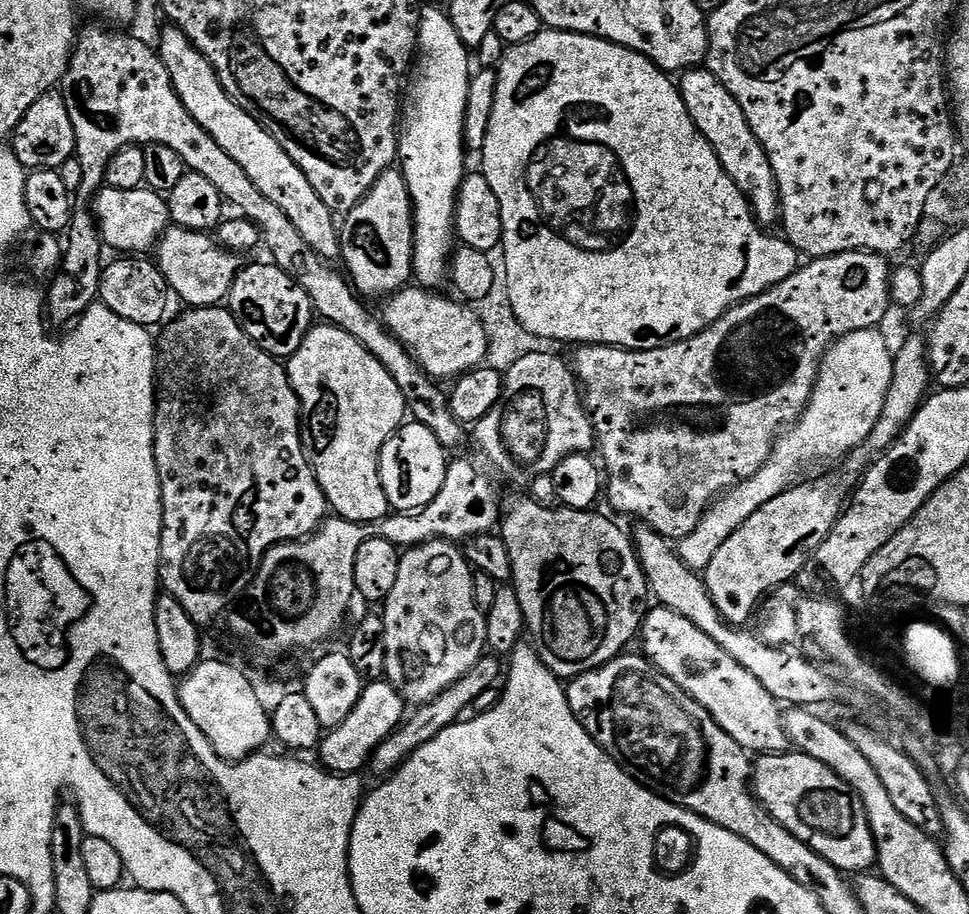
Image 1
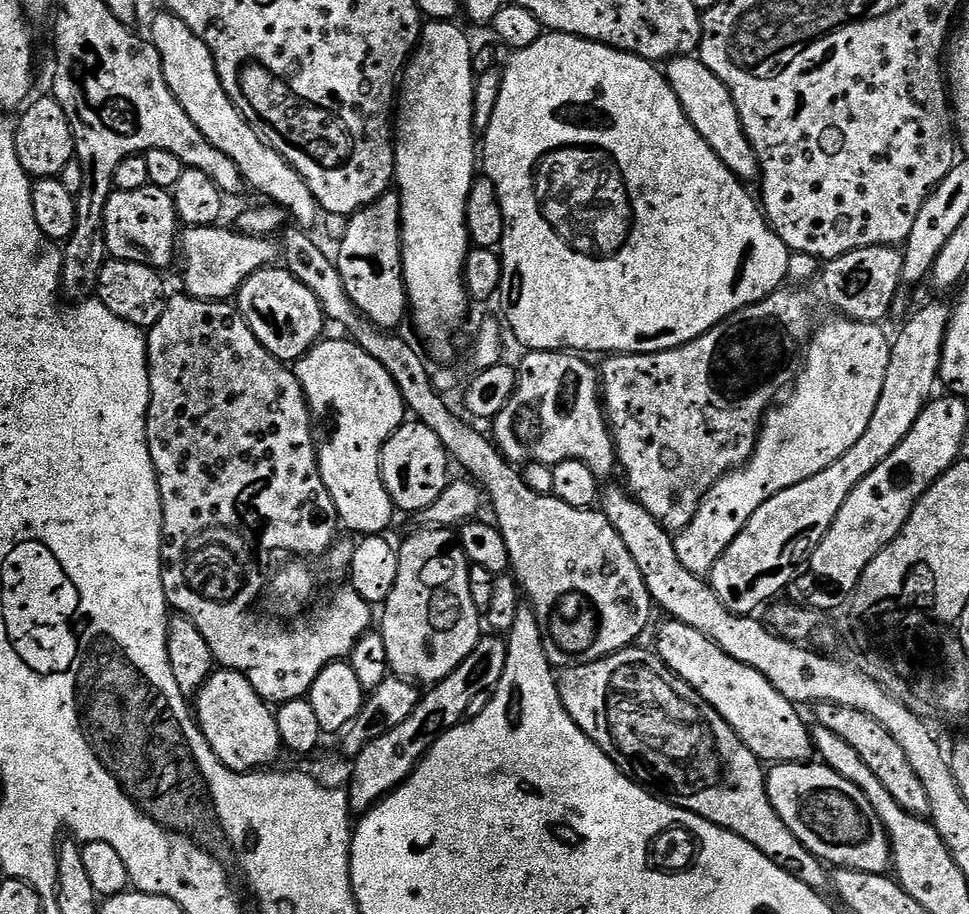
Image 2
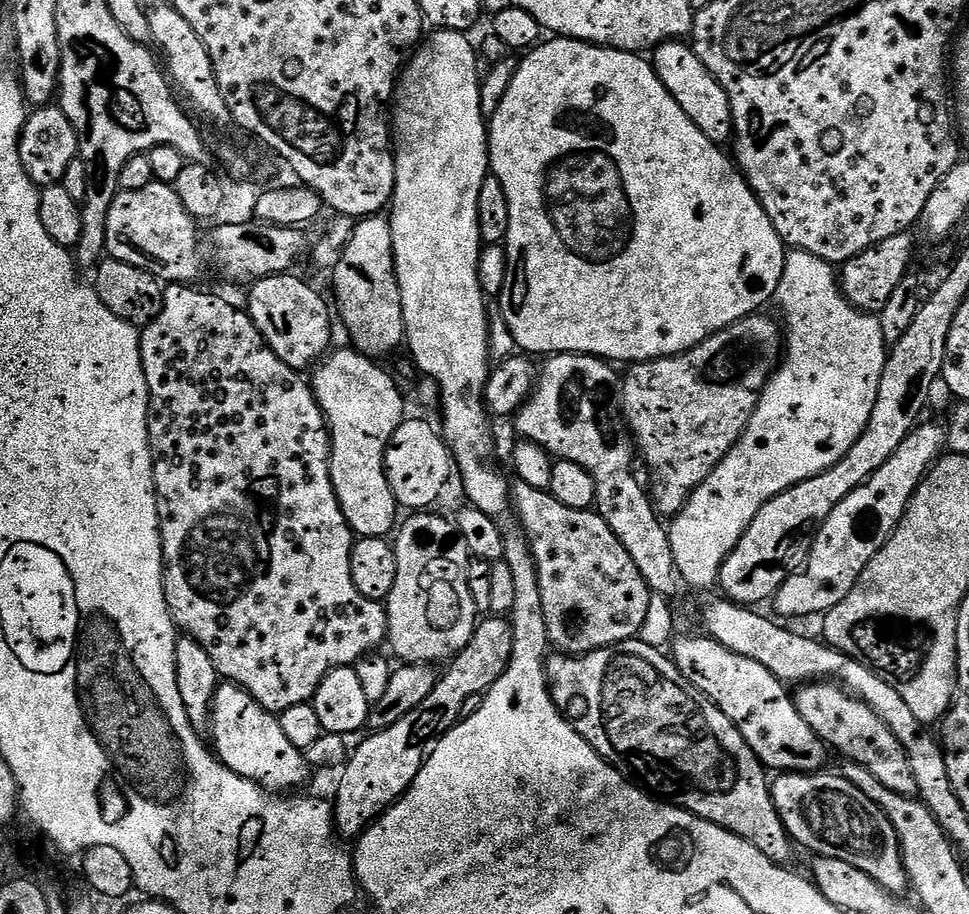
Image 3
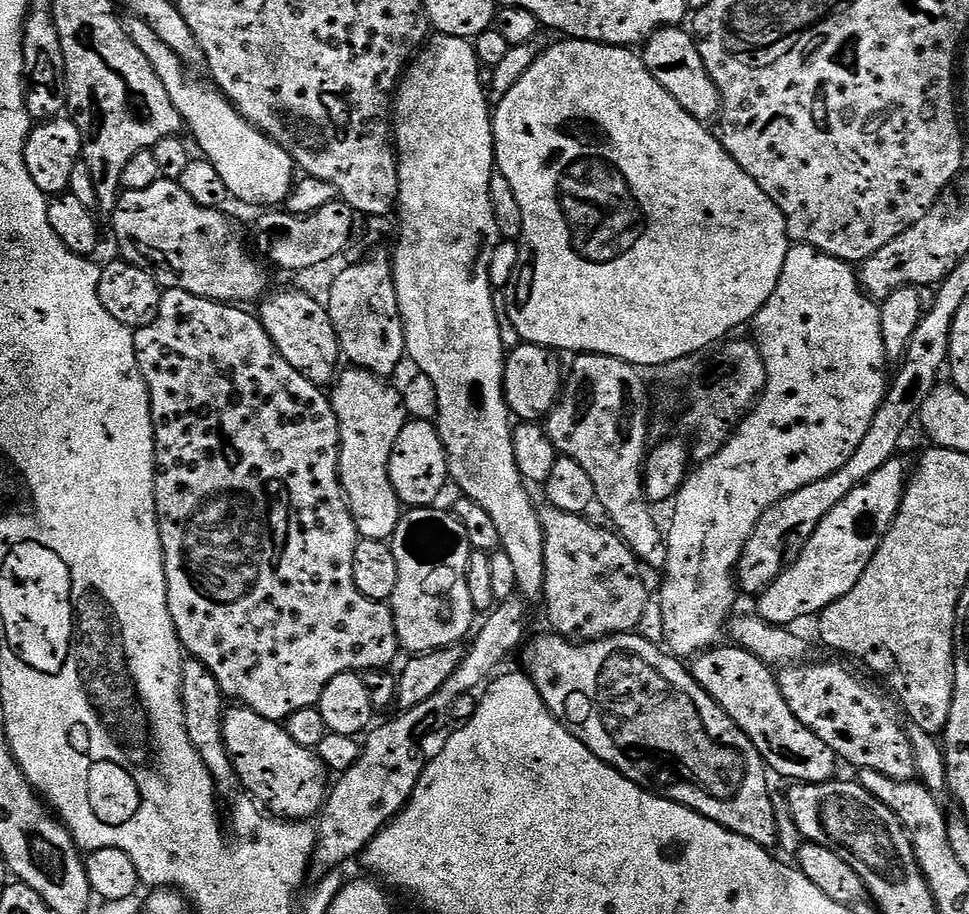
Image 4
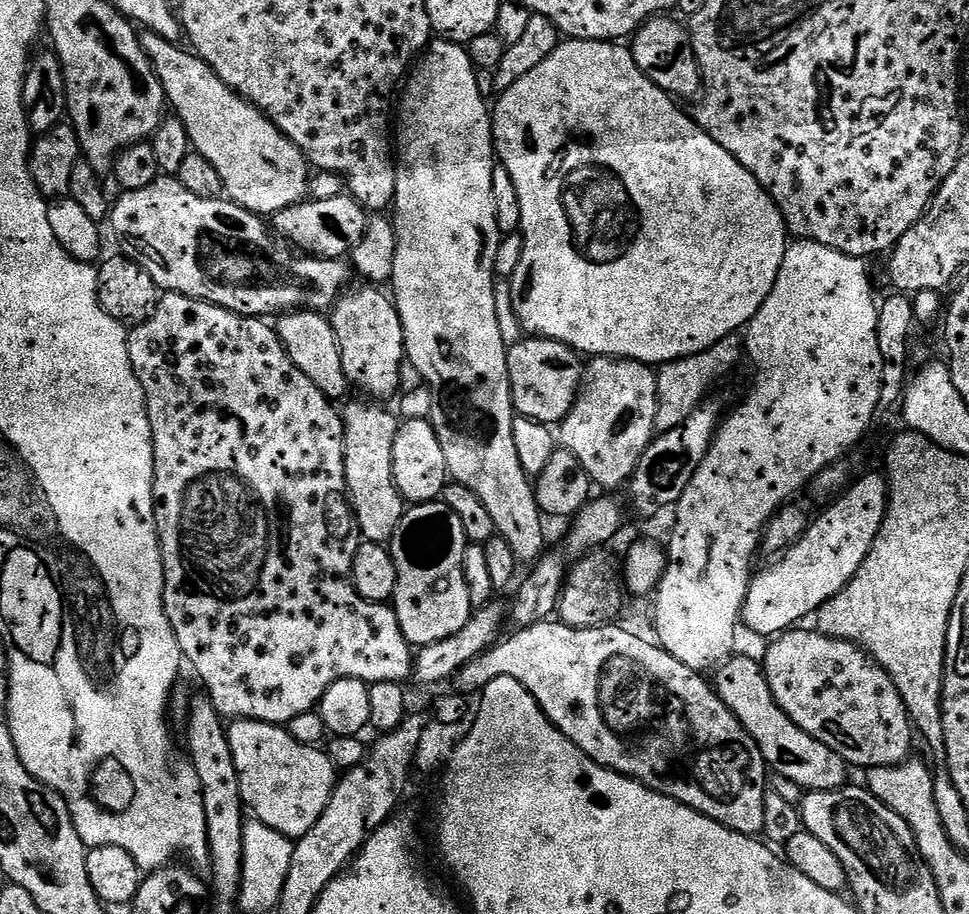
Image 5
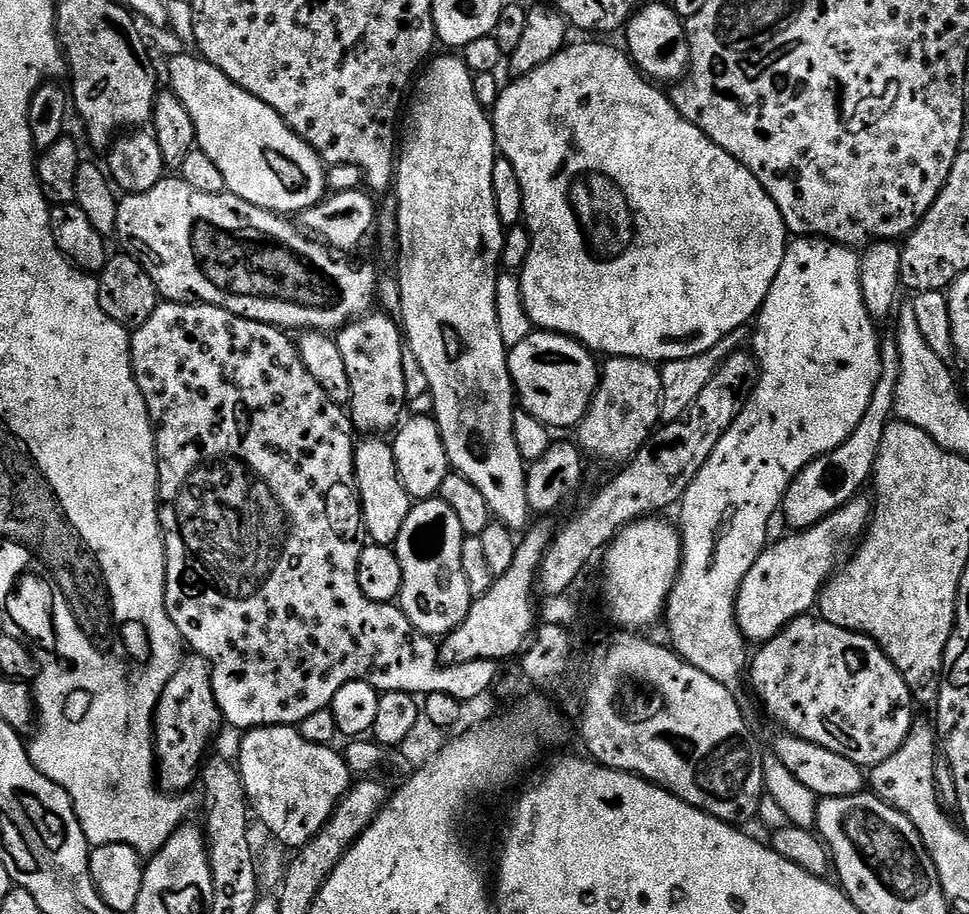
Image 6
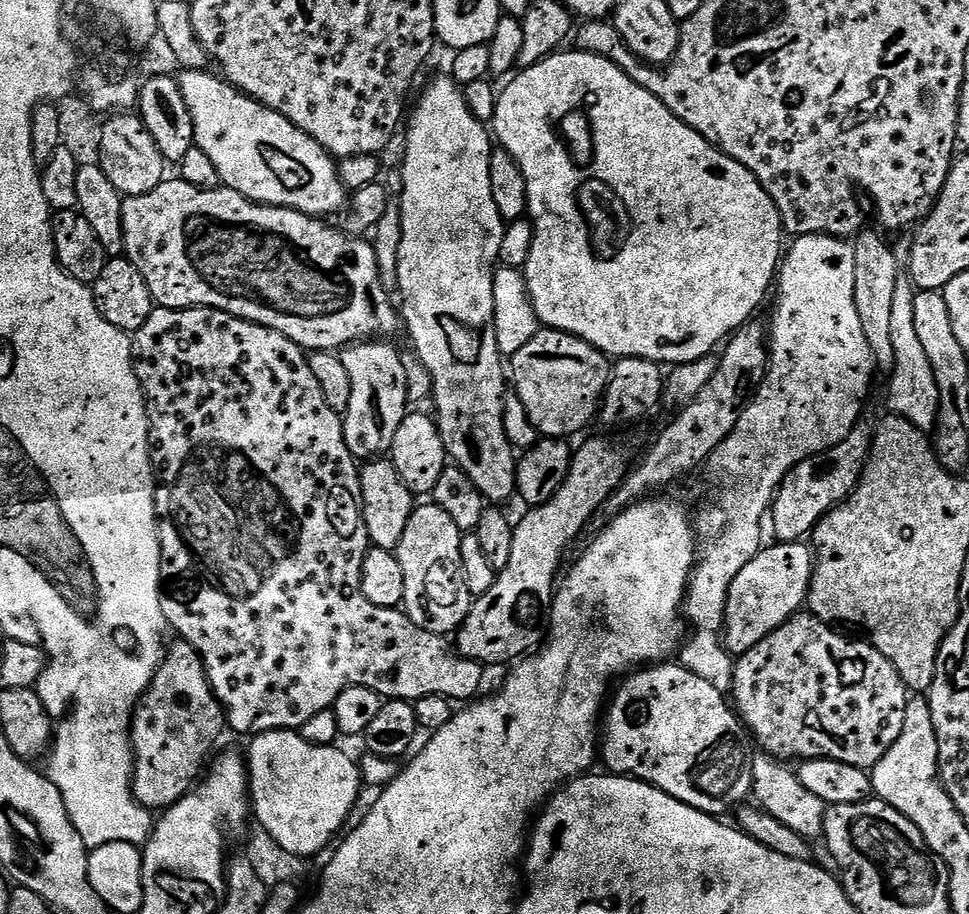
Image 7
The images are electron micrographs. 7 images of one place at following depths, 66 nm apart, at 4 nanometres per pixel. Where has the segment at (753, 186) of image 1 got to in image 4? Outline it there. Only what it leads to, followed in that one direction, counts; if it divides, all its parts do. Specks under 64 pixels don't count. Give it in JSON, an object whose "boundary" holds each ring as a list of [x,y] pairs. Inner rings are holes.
{"boundary":[[[684,26],[659,28],[643,45],[642,59],[658,86],[665,88],[668,95],[676,99],[676,104],[692,115],[693,120],[715,121],[720,111],[720,91],[706,70],[706,62],[702,62],[695,35],[686,29]]]}

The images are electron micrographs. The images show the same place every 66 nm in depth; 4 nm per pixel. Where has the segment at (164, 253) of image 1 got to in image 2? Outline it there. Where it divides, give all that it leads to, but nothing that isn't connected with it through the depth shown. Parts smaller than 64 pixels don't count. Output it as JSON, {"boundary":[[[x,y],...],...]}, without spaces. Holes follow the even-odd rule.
{"boundary":[[[232,226],[220,227],[185,227],[178,240],[178,256],[184,259],[183,291],[196,300],[231,301],[255,272],[273,267],[282,256],[281,245],[275,239],[247,236]]]}

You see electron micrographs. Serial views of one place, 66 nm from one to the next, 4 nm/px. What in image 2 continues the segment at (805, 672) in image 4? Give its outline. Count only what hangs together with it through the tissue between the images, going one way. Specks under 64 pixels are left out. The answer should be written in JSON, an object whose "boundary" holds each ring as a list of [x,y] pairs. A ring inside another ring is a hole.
{"boundary":[[[821,703],[815,712],[815,723],[826,730],[832,730],[838,738],[842,738],[842,742],[847,742],[858,753],[858,758],[862,758],[862,762],[870,766],[874,778],[878,778],[878,782],[882,782],[882,786],[886,786],[886,790],[894,794],[894,802],[898,802],[898,806],[902,806],[907,812],[913,812],[915,816],[927,817],[930,801],[918,774],[914,774],[914,766],[910,766],[902,746],[898,746],[898,742],[890,738],[889,732],[882,730],[882,726],[878,726],[874,718],[870,718],[870,714],[825,703]]]}

